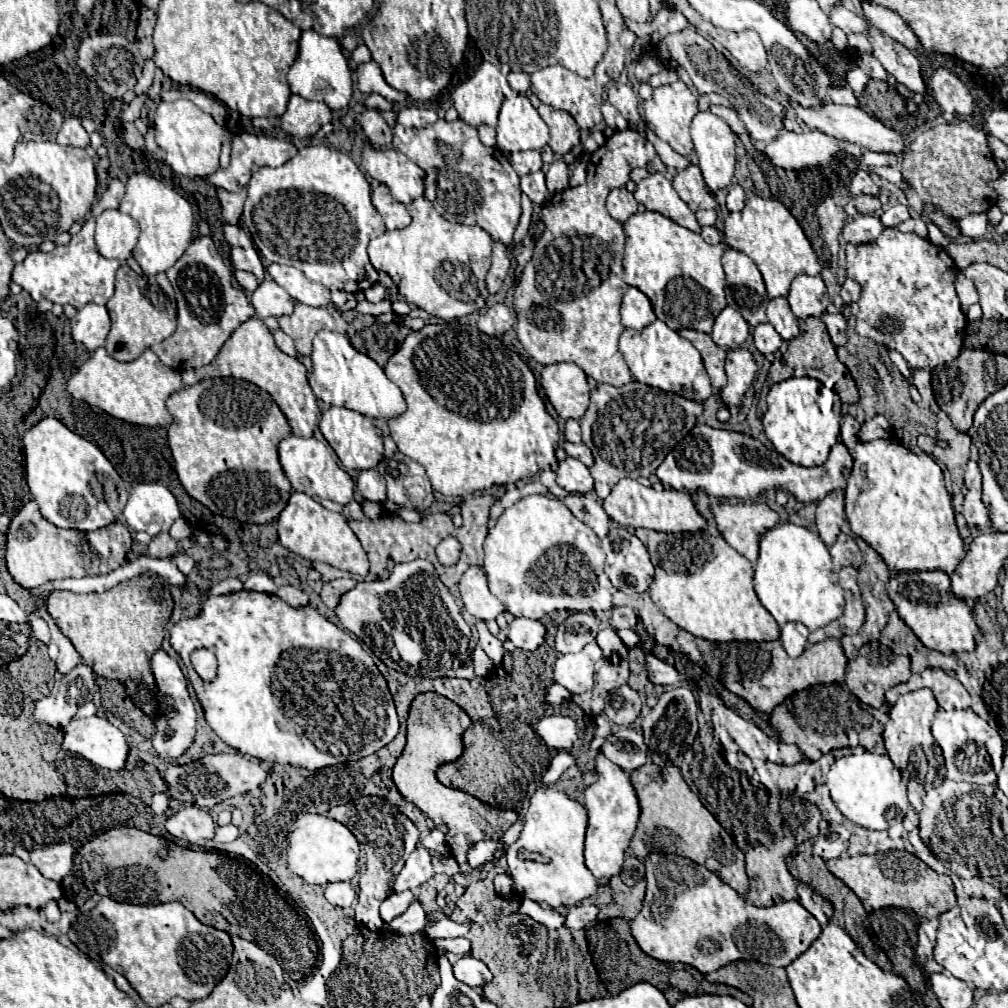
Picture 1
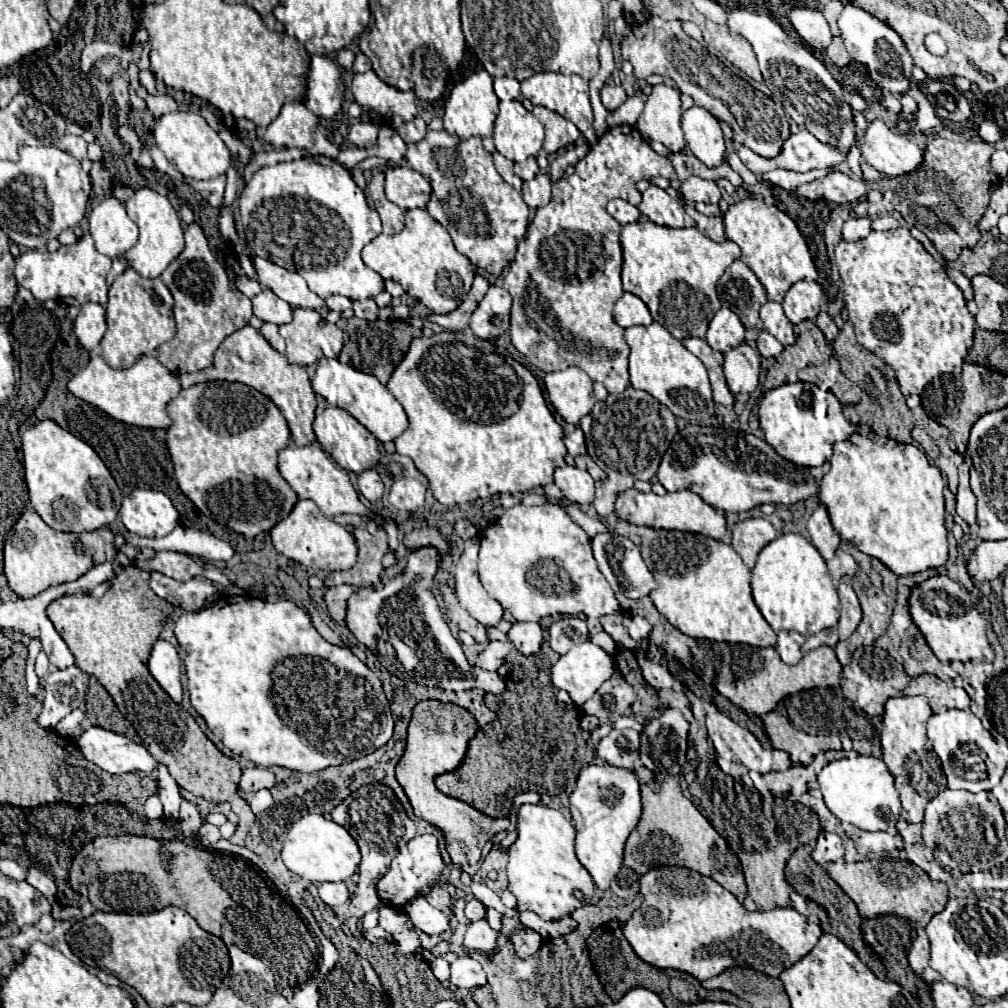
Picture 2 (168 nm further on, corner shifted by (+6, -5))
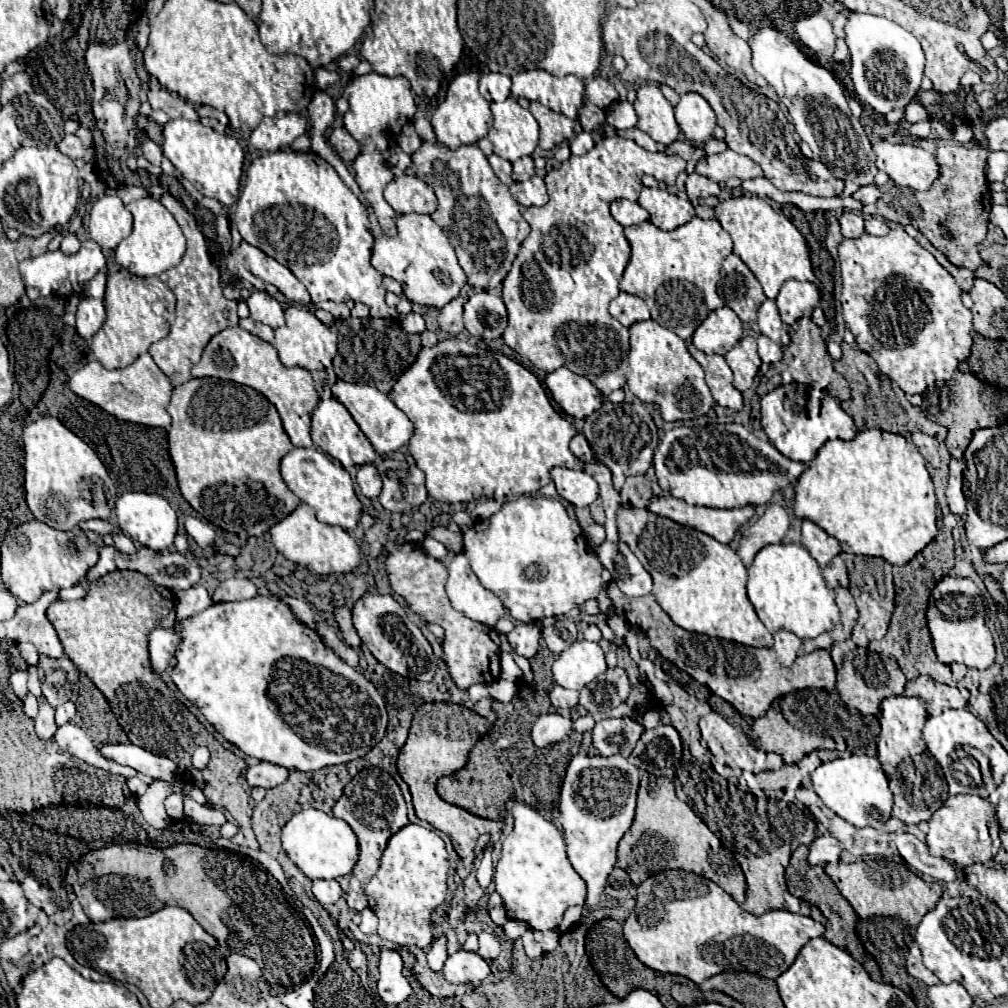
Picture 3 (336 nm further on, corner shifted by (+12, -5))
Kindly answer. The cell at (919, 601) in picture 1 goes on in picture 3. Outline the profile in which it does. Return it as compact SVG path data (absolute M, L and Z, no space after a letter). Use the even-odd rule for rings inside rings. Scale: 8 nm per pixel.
M946 576L940 584L936 584L928 604L928 628L940 662L944 664L960 662L976 670L986 670L994 664L996 648L992 634L984 622L982 592L970 578Z

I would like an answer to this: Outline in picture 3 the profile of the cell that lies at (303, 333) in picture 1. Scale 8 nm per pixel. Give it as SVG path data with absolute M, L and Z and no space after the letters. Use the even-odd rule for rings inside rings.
M294 306L286 308L286 324L282 328L276 328L276 342L274 348L278 350L280 362L284 366L300 366L306 370L326 370L332 366L332 360L336 356L336 334L324 326L312 312L298 310Z

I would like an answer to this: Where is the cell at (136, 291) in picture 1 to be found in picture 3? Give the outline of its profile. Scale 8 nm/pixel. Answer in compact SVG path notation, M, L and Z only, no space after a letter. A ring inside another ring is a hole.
M116 270L108 274L104 304L106 304L106 322L92 338L92 352L104 368L126 368L130 366L142 350L146 352L150 344L162 340L170 332L170 320L164 300L166 286L154 282L152 278L132 276L128 270Z

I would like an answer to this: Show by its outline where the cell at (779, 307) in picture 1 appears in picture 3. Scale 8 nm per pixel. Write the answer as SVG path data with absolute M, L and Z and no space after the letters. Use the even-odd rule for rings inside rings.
M766 300L760 306L760 310L758 310L758 326L760 326L760 332L764 336L768 336L770 340L774 340L774 342L778 342L782 346L788 346L788 342L790 342L788 328L780 320L780 314L776 310L776 302L774 300Z

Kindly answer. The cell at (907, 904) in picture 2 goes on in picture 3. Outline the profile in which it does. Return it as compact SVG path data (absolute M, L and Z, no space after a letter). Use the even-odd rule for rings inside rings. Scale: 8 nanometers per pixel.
M868 860L854 864L826 864L826 874L838 886L840 894L852 904L860 918L872 916L890 916L904 922L910 928L916 928L926 912L930 912L940 900L944 888L938 882L924 882L904 864L886 862L886 860Z

